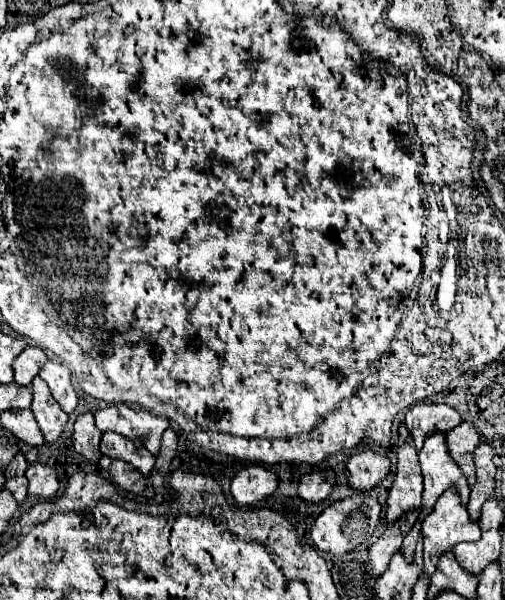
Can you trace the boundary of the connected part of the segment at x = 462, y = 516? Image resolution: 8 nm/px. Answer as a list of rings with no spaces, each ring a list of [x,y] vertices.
[[[453,489],[445,491],[445,493],[439,497],[435,509],[433,509],[433,511],[429,513],[429,517],[425,517],[425,521],[423,521],[423,547],[425,547],[425,549],[423,549],[423,551],[425,551],[425,567],[423,567],[423,573],[425,573],[427,577],[431,577],[431,575],[435,573],[435,569],[437,569],[439,557],[441,557],[445,551],[451,551],[451,549],[453,549],[457,543],[461,543],[461,541],[479,541],[479,537],[481,537],[479,523],[475,523],[475,521],[469,519],[467,507],[461,505],[459,495],[457,495]]]

